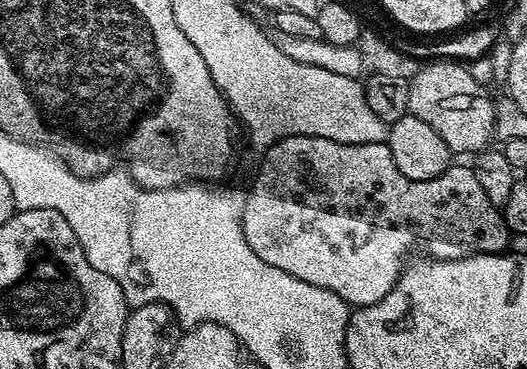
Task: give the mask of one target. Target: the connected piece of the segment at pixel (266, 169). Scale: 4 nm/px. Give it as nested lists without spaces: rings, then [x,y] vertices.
[[[298,135],[282,137],[278,147],[268,147],[263,150],[264,162],[260,165],[260,174],[256,177],[256,210],[250,213],[250,240],[254,255],[270,267],[278,267],[280,271],[286,271],[294,275],[294,279],[302,279],[302,283],[314,283],[314,287],[326,287],[326,291],[334,291],[350,307],[363,307],[377,305],[396,286],[396,281],[404,271],[404,266],[409,260],[411,251],[415,245],[424,245],[423,252],[429,257],[437,257],[443,261],[453,261],[463,257],[472,257],[476,253],[503,253],[509,248],[510,234],[504,223],[503,212],[482,191],[482,183],[478,183],[478,175],[475,168],[459,163],[448,166],[446,172],[429,181],[415,181],[406,179],[402,171],[394,163],[394,155],[390,155],[390,147],[387,143],[362,143],[361,145],[339,145],[337,141],[311,137],[310,135]]]

